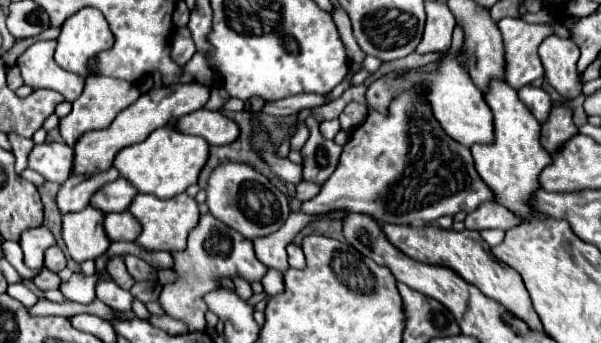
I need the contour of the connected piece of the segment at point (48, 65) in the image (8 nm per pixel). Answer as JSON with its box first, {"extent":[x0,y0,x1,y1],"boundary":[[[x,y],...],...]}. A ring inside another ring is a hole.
{"extent":[17,40,85,102],"boundary":[[[55,40],[33,44],[17,58],[17,66],[21,68],[21,76],[27,86],[35,90],[49,88],[61,92],[67,102],[75,102],[77,96],[83,92],[85,80],[77,74],[65,72],[61,66],[55,64],[55,44]]]}

